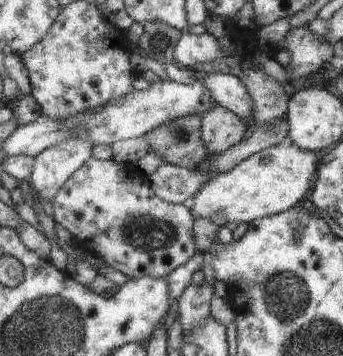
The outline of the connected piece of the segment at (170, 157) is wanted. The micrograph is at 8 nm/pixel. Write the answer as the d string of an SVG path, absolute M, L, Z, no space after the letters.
M187 115L163 123L140 136L147 141L149 151L157 153L163 164L197 167L208 151L200 138L200 116Z

